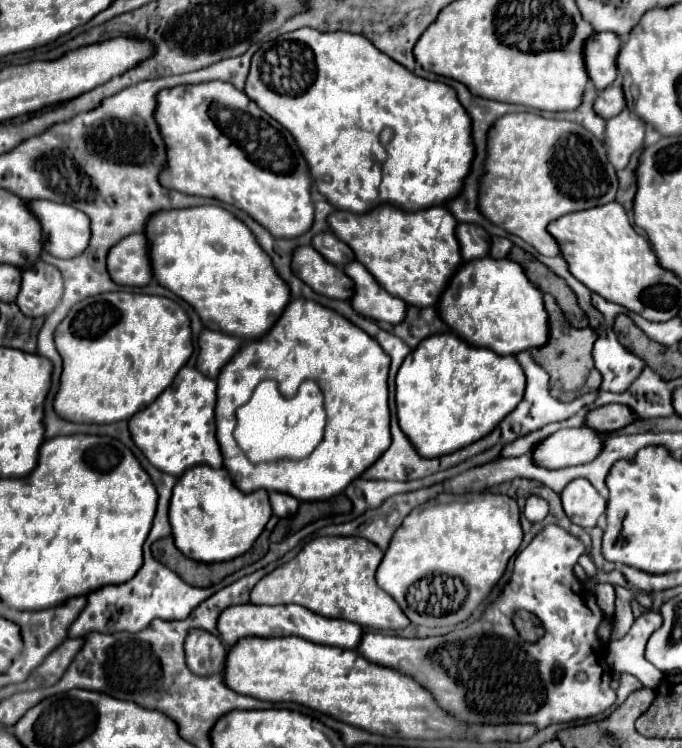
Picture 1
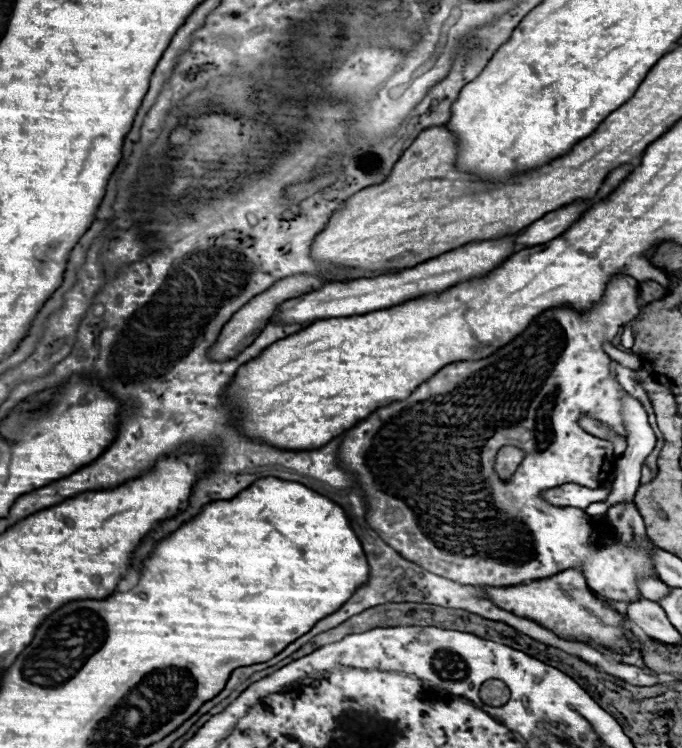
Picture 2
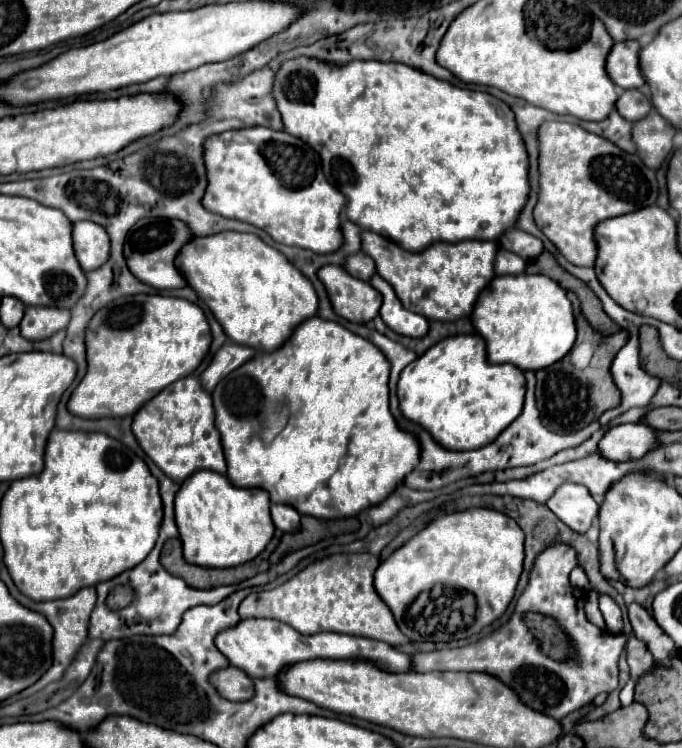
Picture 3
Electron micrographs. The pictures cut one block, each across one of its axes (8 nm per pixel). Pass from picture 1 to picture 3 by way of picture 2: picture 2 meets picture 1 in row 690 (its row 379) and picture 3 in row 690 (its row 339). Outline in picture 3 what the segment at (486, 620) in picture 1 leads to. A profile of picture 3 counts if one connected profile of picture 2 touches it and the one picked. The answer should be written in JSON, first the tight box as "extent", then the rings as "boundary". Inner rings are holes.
{"extent":[412,544,626,720],"boundary":[[[566,544],[550,546],[534,562],[530,582],[524,594],[518,598],[512,618],[494,630],[490,636],[478,640],[476,644],[438,650],[438,652],[420,652],[412,656],[416,672],[434,672],[434,670],[456,670],[456,672],[488,672],[508,684],[518,696],[534,710],[548,714],[556,720],[562,720],[566,714],[590,704],[598,694],[618,688],[618,658],[624,650],[626,638],[622,634],[608,634],[606,630],[588,622],[584,614],[584,602],[588,594],[580,588],[572,588],[569,581],[570,572],[578,565],[576,554]],[[526,612],[540,612],[556,618],[566,634],[572,636],[578,650],[578,660],[574,662],[556,662],[545,660],[536,638],[524,626]]]}

